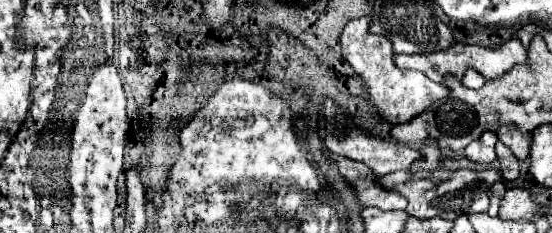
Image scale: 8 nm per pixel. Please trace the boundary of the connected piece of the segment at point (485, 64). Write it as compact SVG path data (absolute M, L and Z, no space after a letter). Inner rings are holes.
M509 39L505 41L505 45L497 51L479 47L479 45L465 45L465 43L453 43L453 47L447 47L445 51L437 51L437 53L423 53L423 55L395 55L395 63L399 67L409 67L409 69L417 69L423 71L431 81L443 83L445 85L445 75L453 73L457 79L463 77L467 67L477 69L487 81L491 79L499 79L501 75L505 75L511 65L515 63L527 63L527 51L523 49L523 45L517 39Z

